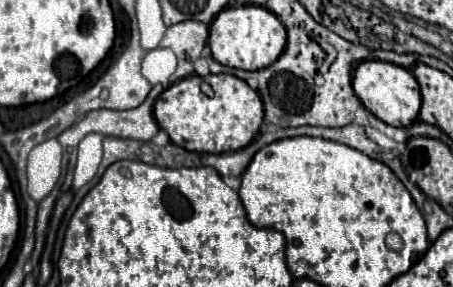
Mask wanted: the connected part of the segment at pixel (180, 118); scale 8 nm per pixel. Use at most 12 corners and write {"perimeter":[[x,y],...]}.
{"perimeter":[[193,74],[153,114],[191,152],[241,150],[263,102],[233,74]]}

